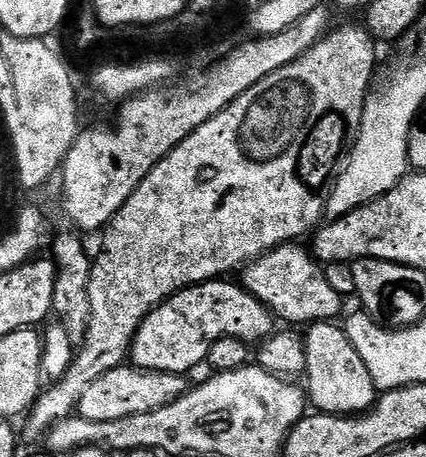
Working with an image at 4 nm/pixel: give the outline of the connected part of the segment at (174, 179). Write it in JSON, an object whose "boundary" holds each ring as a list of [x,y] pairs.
{"boundary":[[[366,27],[338,28],[328,32],[323,39],[317,42],[317,46],[313,46],[301,58],[297,58],[297,62],[289,62],[289,66],[281,66],[281,70],[277,70],[277,74],[269,74],[269,78],[261,78],[261,82],[257,82],[257,86],[245,90],[245,94],[241,94],[241,98],[237,98],[229,107],[221,110],[221,114],[217,114],[212,120],[205,122],[205,126],[201,126],[193,134],[189,134],[189,138],[185,138],[185,142],[181,142],[165,159],[157,162],[157,166],[153,166],[153,170],[139,183],[137,190],[133,190],[133,194],[127,199],[125,206],[121,206],[121,210],[117,210],[117,214],[102,233],[102,236],[104,235],[103,249],[100,250],[99,257],[97,255],[94,257],[91,266],[89,330],[82,344],[78,345],[73,362],[66,374],[57,383],[44,387],[40,391],[39,399],[36,400],[26,417],[29,439],[42,441],[49,429],[57,426],[57,422],[61,422],[78,409],[81,394],[85,394],[85,386],[89,382],[101,378],[101,374],[105,374],[109,370],[124,367],[137,330],[156,306],[165,303],[173,294],[186,288],[192,288],[194,284],[204,284],[206,280],[218,280],[231,274],[227,272],[236,271],[235,273],[238,273],[258,256],[272,252],[274,248],[280,248],[283,244],[298,241],[303,238],[299,236],[320,227],[329,198],[333,194],[345,166],[349,166],[351,161],[351,152],[355,148],[361,130],[363,104],[372,91],[371,75],[375,72],[375,47],[377,44]]]}

